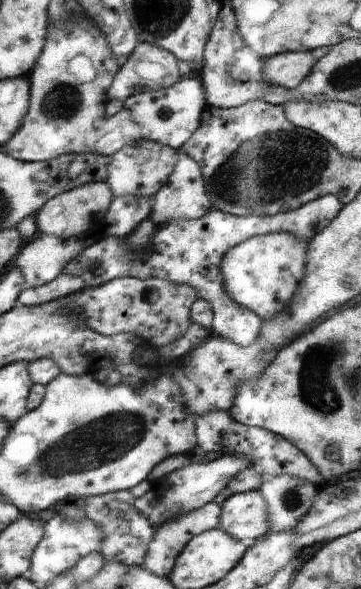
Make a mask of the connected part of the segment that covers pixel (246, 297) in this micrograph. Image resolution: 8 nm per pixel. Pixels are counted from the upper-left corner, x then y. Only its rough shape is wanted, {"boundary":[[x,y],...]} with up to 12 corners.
{"boundary":[[260,233],[222,257],[225,290],[264,324],[294,301],[309,242]]}

